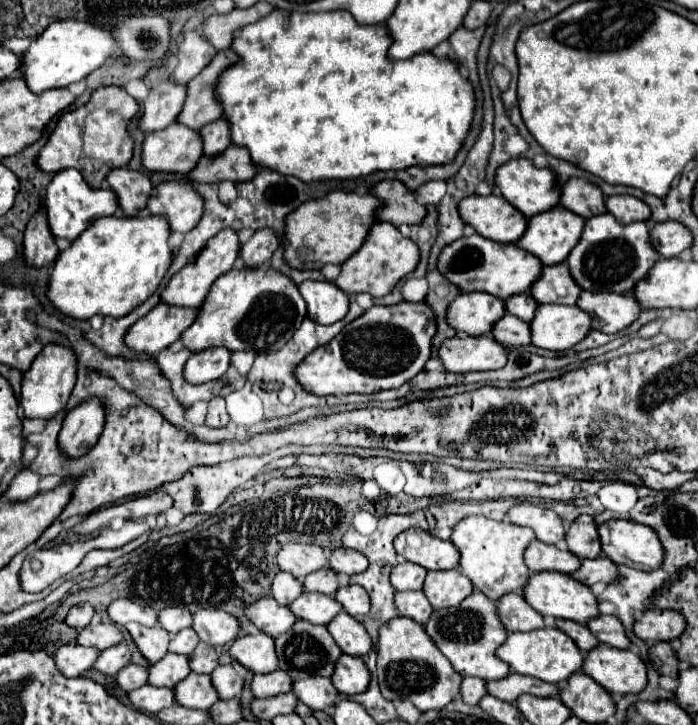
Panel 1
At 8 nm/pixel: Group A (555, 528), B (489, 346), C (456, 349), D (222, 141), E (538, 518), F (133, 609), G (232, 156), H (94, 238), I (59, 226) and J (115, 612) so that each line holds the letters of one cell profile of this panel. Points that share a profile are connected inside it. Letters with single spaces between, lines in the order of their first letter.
A E
B C
D
F J
G
H
I

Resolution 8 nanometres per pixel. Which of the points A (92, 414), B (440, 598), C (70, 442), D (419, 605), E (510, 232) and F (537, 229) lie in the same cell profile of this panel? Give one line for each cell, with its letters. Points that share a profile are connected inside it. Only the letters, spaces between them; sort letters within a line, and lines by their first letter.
A C
B
D
E
F

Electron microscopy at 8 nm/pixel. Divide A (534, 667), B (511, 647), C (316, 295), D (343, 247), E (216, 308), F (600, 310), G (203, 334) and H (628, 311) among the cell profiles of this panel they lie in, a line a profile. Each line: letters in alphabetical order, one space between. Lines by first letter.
A B
C
D
E G
F H

